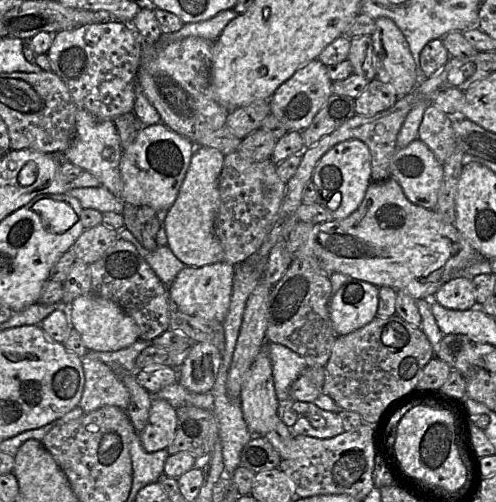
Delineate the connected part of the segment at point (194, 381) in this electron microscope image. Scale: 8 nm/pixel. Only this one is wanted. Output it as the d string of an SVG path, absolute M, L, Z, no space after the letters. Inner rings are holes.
M194 344L178 368L178 384L197 394L211 392L221 362L222 353L214 344Z

